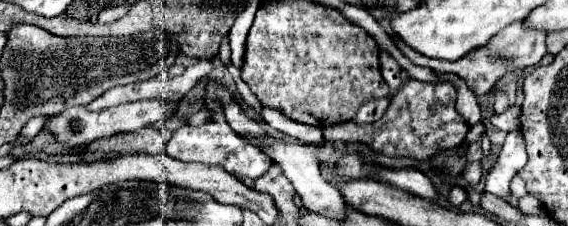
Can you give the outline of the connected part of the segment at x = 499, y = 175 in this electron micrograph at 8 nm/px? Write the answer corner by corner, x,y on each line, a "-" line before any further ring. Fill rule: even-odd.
513,131
505,137
505,145
495,161
495,165
485,175
485,189
483,193
491,193
501,199
509,199
509,183
517,175
519,169
527,163
527,151
523,145
521,131

